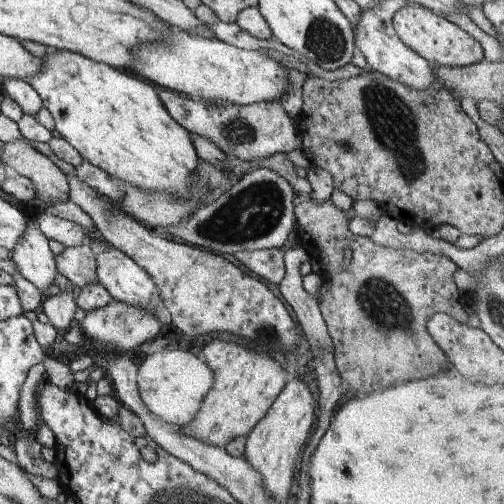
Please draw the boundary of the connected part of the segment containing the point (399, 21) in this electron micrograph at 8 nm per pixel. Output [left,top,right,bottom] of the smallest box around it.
[393,3,484,67]

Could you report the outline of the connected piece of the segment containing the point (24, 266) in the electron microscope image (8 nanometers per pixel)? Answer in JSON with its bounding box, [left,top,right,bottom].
[11,222,59,294]

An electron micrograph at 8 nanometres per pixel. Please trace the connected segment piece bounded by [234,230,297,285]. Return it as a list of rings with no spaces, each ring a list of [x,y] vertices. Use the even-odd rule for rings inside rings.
[[[293,232],[288,236],[285,247],[280,249],[263,249],[260,251],[241,251],[235,256],[252,274],[258,274],[260,278],[268,280],[270,283],[279,285],[285,276],[284,256],[287,249],[293,247],[293,239],[297,232]]]

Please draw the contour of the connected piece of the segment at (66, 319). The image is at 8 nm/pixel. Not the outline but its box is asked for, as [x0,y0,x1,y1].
[42,292,77,331]

